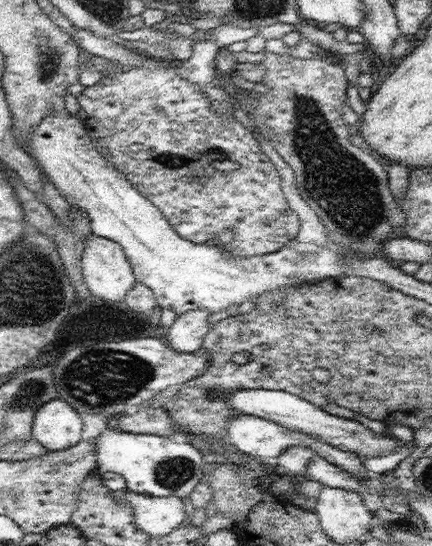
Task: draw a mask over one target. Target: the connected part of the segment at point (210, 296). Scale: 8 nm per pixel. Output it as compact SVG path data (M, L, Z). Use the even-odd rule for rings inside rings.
M66 109L49 113L33 130L31 139L22 145L24 146L29 149L28 152L36 159L36 162L43 167L44 173L48 175L50 183L56 187L58 193L76 211L84 211L88 215L91 233L96 237L104 237L104 239L118 243L125 251L126 259L132 266L136 281L145 283L154 292L158 307L171 309L176 317L182 317L184 313L194 311L193 309L210 311L213 316L218 317L222 311L234 303L240 305L248 300L256 303L262 294L281 290L287 286L348 276L342 251L335 247L322 247L314 242L300 242L294 239L276 253L234 259L231 251L221 245L194 244L184 240L169 225L160 209L134 189L122 171L116 169L114 164L106 161L106 158L98 153L83 121L74 117Z

